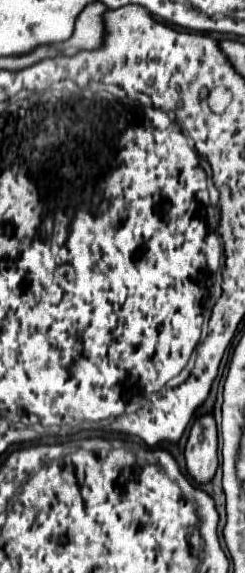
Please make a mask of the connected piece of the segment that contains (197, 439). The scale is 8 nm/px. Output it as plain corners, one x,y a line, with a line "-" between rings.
213,415
199,417
193,427
185,447
187,473
197,485
205,485
213,479
219,459
217,459
217,427

